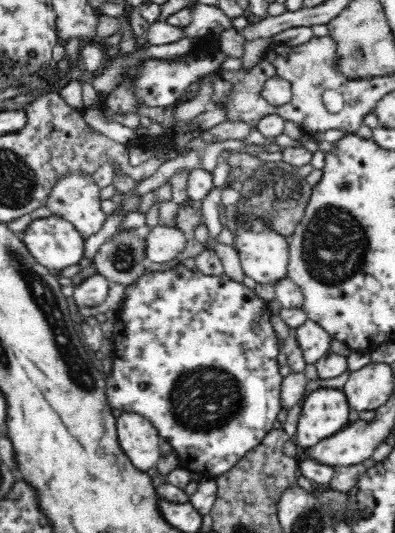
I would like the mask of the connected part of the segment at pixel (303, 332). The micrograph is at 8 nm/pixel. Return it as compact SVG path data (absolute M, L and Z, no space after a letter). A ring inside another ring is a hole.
M308 320L292 333L295 335L298 347L302 350L303 358L307 364L315 364L320 358L329 353L331 336L317 323Z

